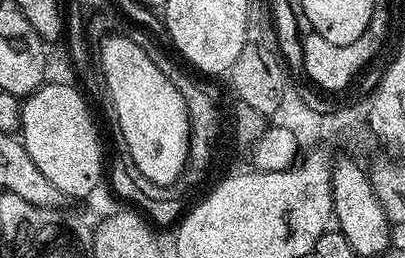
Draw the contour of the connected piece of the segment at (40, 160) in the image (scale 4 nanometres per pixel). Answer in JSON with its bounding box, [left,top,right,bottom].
[19,82,106,201]

